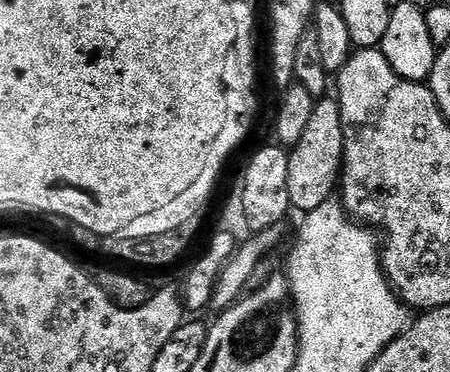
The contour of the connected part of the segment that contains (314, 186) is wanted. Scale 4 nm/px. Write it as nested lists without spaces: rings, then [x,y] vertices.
[[[324,97],[321,98],[314,109],[314,114],[312,117],[310,117],[310,122],[308,125],[306,125],[306,132],[302,135],[302,140],[299,141],[295,147],[291,148],[291,151],[289,152],[289,177],[288,177],[288,189],[290,189],[290,199],[293,208],[298,211],[300,210],[300,213],[307,213],[310,211],[313,211],[314,209],[318,209],[318,206],[324,205],[328,203],[335,195],[333,195],[335,189],[337,192],[339,181],[342,177],[343,172],[343,161],[344,161],[344,151],[345,151],[345,133],[344,133],[344,126],[342,125],[342,119],[341,119],[341,107],[339,105],[339,102],[332,97]]]

